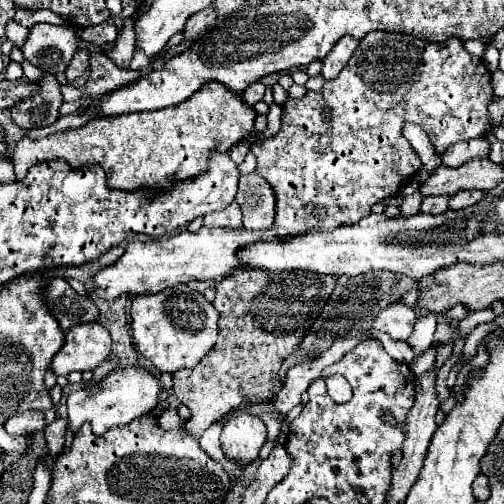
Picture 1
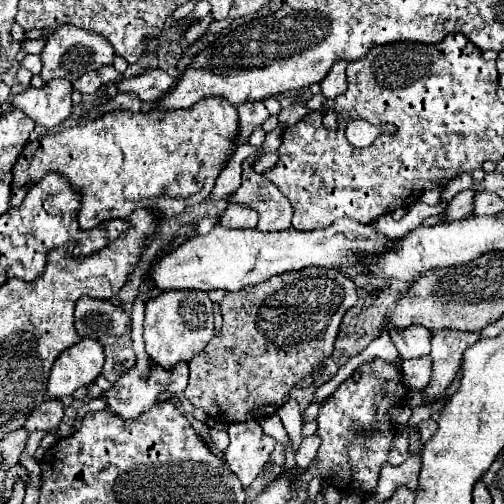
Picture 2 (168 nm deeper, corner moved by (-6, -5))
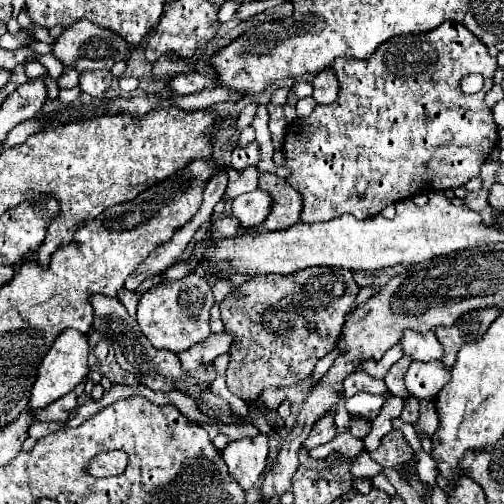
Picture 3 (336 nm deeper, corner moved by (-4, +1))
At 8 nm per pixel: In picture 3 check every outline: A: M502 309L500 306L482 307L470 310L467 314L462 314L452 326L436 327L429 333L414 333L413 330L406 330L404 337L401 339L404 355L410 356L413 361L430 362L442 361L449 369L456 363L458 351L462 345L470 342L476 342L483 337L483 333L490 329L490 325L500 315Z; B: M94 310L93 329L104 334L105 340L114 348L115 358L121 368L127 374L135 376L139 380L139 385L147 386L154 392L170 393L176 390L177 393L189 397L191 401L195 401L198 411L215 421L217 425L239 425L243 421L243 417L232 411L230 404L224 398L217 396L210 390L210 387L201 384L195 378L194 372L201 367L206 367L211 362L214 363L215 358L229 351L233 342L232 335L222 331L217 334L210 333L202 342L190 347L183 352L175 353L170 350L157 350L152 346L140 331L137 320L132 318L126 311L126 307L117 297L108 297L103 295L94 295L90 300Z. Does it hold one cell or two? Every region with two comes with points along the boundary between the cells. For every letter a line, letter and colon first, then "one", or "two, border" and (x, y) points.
A: two, border (433, 330), (443, 348), (441, 360)
B: two, border (177, 353), (180, 365), (192, 375)

